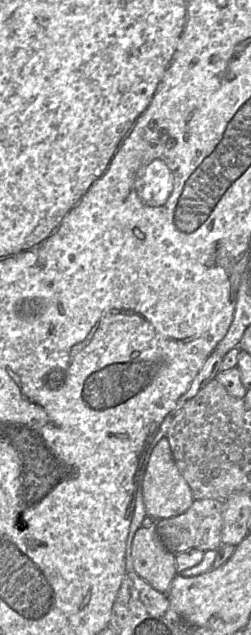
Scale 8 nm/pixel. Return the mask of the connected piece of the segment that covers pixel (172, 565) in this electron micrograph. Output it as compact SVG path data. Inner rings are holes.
M140 527L132 543L134 572L155 590L167 593L178 574L175 554L160 540L156 527Z

